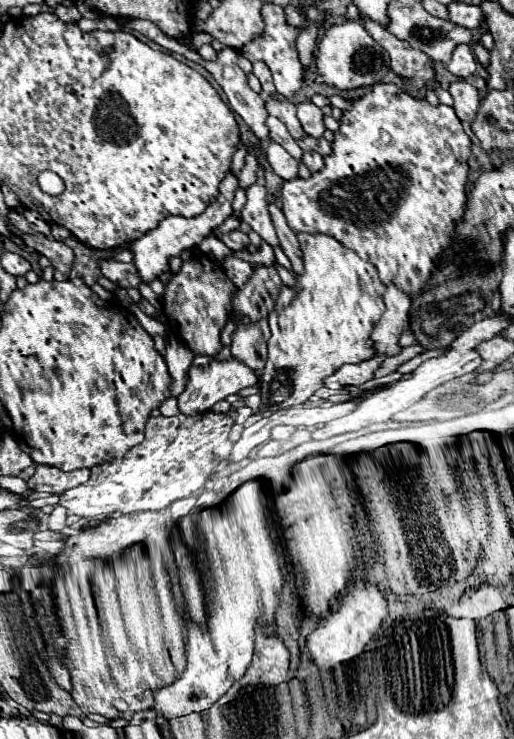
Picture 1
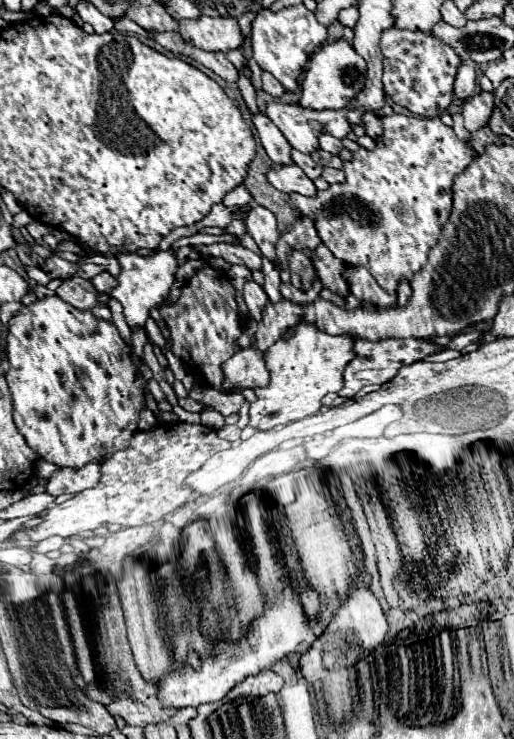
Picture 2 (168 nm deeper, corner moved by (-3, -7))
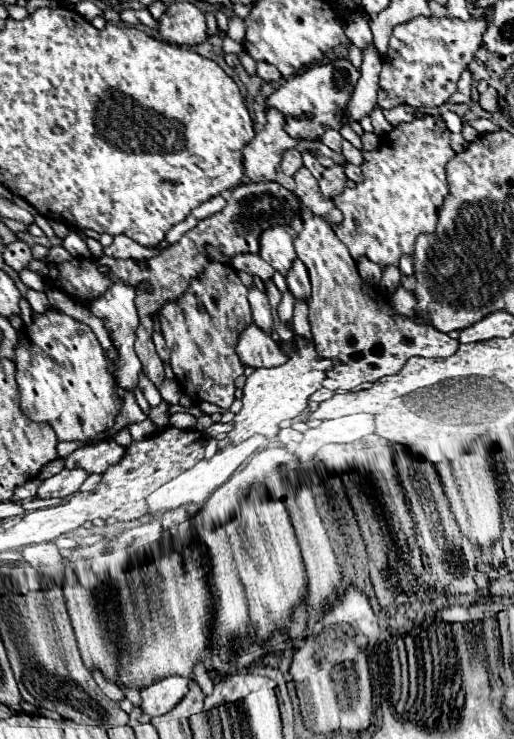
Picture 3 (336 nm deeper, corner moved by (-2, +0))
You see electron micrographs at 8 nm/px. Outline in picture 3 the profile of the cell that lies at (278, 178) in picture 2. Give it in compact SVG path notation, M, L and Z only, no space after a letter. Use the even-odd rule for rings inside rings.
M302 166L302 168L294 174L294 182L296 182L294 194L300 198L300 202L302 202L310 212L314 212L316 216L322 216L324 220L328 220L328 222L332 222L332 224L342 222L342 212L340 212L338 208L334 208L334 202L326 200L326 198L320 194L318 180L310 174L308 168Z

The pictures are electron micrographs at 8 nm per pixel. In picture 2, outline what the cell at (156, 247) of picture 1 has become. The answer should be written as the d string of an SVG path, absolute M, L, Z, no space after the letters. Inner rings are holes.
M157 251L151 257L139 257L139 255L131 255L131 253L119 253L117 261L121 265L121 273L117 277L117 285L111 289L111 297L121 303L123 307L123 315L127 325L131 327L131 331L139 331L147 317L151 307L159 305L167 295L169 295L169 287L175 279L175 271L177 271L177 257L175 251Z

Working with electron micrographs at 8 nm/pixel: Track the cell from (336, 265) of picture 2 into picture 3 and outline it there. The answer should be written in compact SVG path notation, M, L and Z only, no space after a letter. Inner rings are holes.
M308 214L302 230L294 238L294 246L312 282L308 320L316 352L334 362L334 368L326 372L326 380L322 382L324 388L346 392L368 389L382 376L398 374L412 356L436 358L456 352L458 340L452 340L428 324L418 324L408 316L394 314L388 302L362 282L348 248L336 238L324 218Z

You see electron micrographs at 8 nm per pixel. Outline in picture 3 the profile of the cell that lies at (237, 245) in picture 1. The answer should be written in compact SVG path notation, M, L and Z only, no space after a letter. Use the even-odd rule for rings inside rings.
M238 254L232 258L232 266L236 270L244 270L248 274L260 276L262 280L270 280L274 274L274 268L262 260L260 254Z

